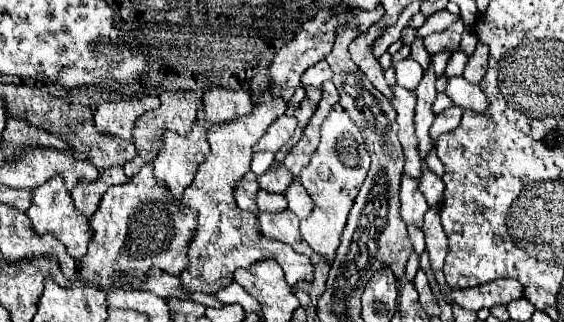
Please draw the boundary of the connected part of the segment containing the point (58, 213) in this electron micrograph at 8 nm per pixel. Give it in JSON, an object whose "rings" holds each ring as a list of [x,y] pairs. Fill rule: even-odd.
{"rings":[[[55,175],[53,179],[49,179],[45,185],[41,185],[39,189],[33,191],[33,205],[27,209],[27,215],[33,223],[33,229],[39,233],[39,235],[45,235],[45,233],[55,233],[63,245],[67,247],[67,253],[73,257],[73,259],[81,259],[85,253],[87,253],[87,245],[93,237],[93,231],[91,231],[91,225],[89,225],[89,219],[85,215],[81,215],[73,201],[71,201],[71,195],[69,191],[65,189],[65,183],[63,183],[63,177]]]}

